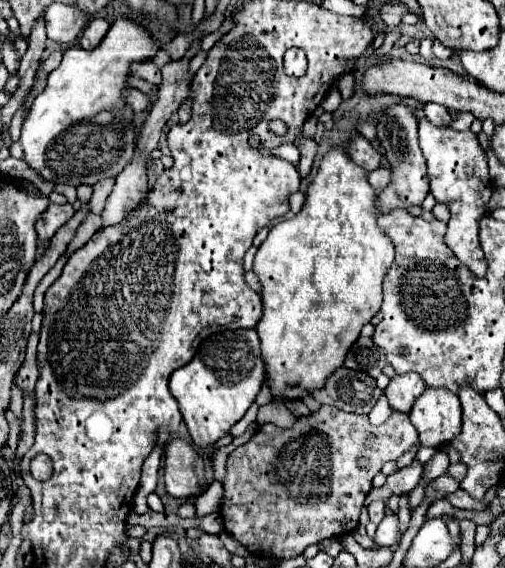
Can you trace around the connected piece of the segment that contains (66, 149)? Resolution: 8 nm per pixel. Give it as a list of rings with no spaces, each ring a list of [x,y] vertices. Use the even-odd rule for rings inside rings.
[[[117,18],[103,42],[93,50],[87,52],[83,48],[69,48],[63,54],[63,60],[57,70],[53,70],[47,78],[47,86],[41,94],[33,100],[33,106],[21,126],[21,146],[23,146],[23,160],[33,168],[39,176],[53,184],[95,184],[107,176],[117,176],[133,156],[135,148],[135,126],[133,126],[133,110],[123,100],[121,88],[127,86],[125,76],[129,74],[129,62],[149,60],[157,52],[151,36],[127,18]]]

